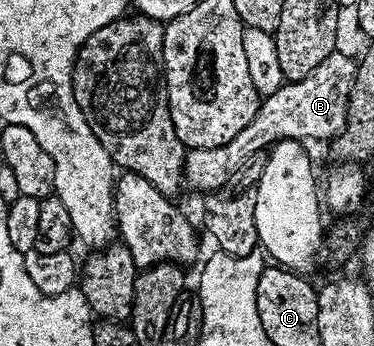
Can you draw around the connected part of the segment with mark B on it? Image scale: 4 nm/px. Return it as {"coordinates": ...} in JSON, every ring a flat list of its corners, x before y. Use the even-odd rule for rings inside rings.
{"coordinates":[[333,53,326,57,320,68,316,68,316,72,304,76,304,80,286,82,276,92,265,95,248,128,236,132,236,136,232,136,228,144,220,144,220,148,187,149,185,185,194,190,218,192,221,191,218,190,221,186,226,186,229,182,231,184,232,180,237,179,244,160,252,152,265,150,285,138,301,143,305,143,306,138,332,140,346,123,346,109,350,103,355,69,355,59]]}

